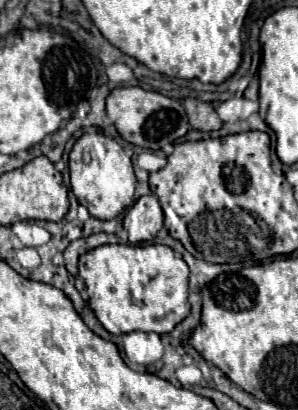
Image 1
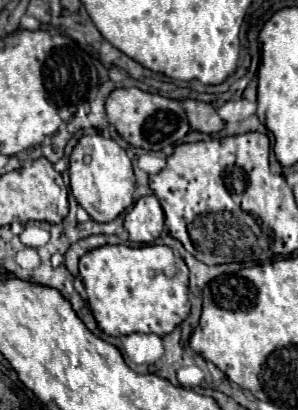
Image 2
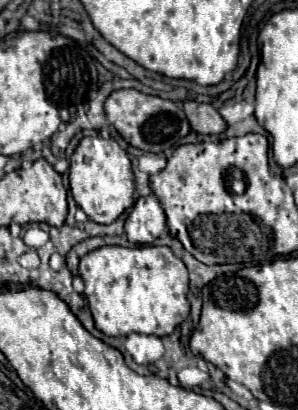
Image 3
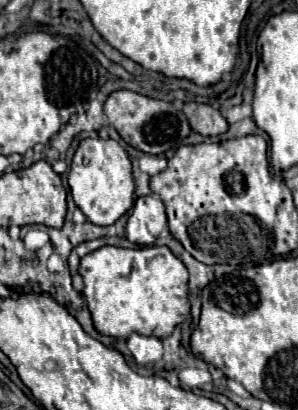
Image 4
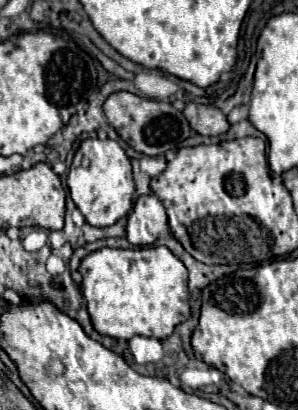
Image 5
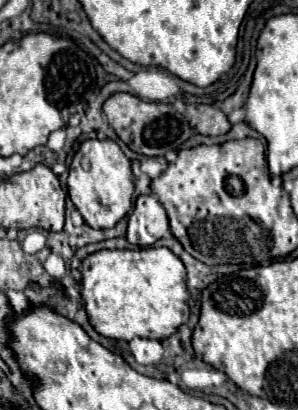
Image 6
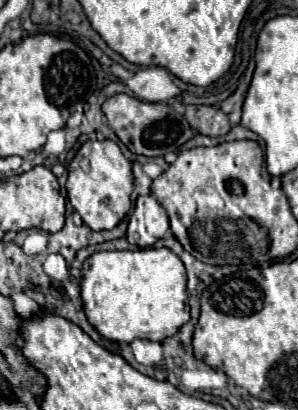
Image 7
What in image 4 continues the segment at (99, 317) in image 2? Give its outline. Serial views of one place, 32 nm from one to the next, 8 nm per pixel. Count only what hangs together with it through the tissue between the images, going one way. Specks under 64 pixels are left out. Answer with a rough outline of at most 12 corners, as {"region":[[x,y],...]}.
{"region":[[166,246],[80,260],[100,334],[166,338],[190,316]]}

